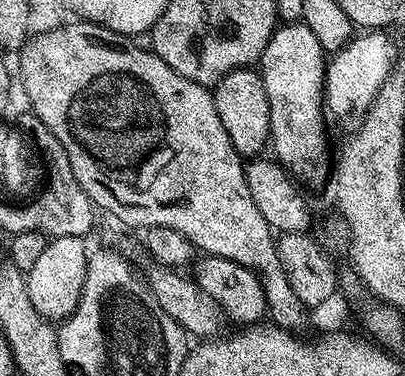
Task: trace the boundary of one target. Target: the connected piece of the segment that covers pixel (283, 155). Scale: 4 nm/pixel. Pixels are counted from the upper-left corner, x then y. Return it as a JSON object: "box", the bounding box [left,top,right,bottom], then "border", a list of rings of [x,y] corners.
{"box":[260,22,332,188],"border":[[[286,22],[275,28],[260,61],[260,75],[268,94],[273,155],[291,177],[302,179],[310,188],[320,187],[332,176],[332,156],[330,160],[326,153],[326,128],[322,125],[327,63],[327,53],[316,42],[316,34],[301,22]]]}

